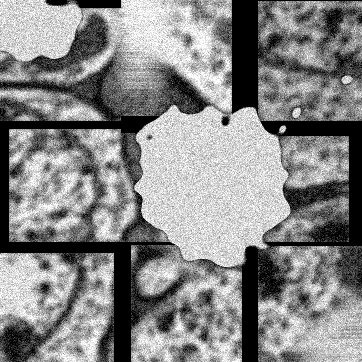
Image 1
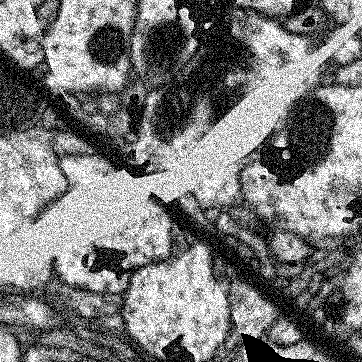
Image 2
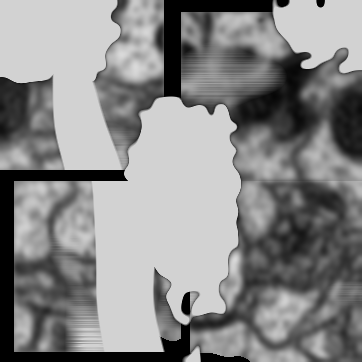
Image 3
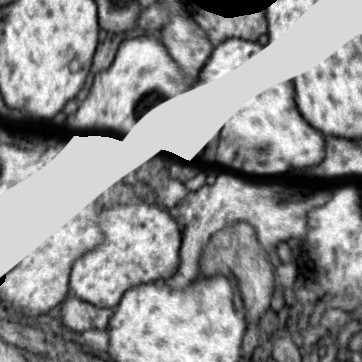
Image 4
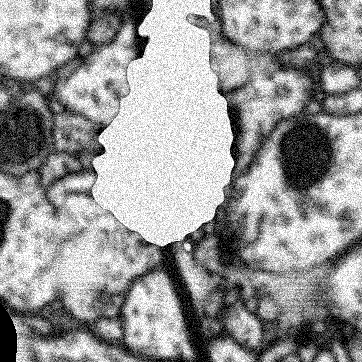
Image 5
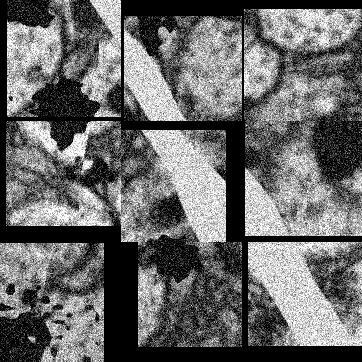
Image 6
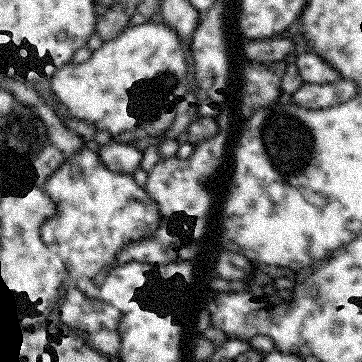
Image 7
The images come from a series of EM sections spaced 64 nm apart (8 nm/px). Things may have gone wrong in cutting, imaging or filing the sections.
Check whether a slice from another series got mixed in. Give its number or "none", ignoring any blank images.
1

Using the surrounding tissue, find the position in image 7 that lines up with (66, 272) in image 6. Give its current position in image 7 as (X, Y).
(139, 246)

